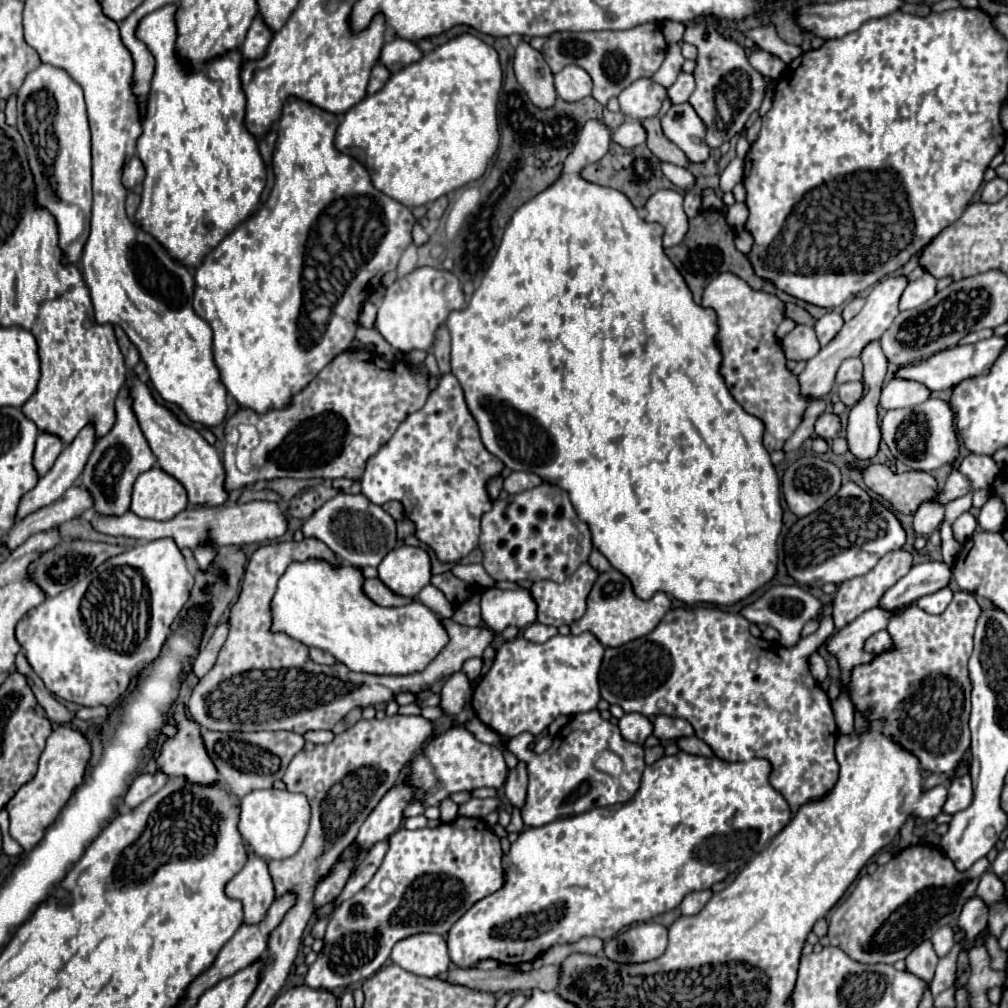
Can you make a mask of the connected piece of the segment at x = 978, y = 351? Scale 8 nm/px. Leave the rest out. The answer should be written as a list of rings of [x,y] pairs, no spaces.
[[[987,338],[981,340],[977,344],[965,344],[965,346],[955,346],[955,348],[947,348],[941,350],[925,360],[907,364],[907,366],[899,366],[895,370],[895,378],[903,378],[903,380],[915,380],[925,384],[929,390],[951,390],[955,384],[959,384],[963,378],[971,378],[971,376],[979,376],[985,374],[989,370],[989,366],[993,364],[993,360],[999,356],[1001,348],[1005,346],[1005,338]]]

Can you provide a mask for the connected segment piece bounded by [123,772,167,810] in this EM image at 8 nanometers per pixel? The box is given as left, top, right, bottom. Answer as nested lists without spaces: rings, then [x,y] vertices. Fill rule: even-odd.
[[[161,772],[155,774],[141,774],[133,780],[129,792],[123,798],[123,804],[127,810],[135,810],[141,802],[145,802],[149,796],[159,792],[167,784],[167,776],[161,776]]]

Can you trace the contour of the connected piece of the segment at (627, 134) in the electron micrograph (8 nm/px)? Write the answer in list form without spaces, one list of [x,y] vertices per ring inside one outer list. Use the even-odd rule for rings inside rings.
[[[629,120],[623,122],[615,132],[613,132],[613,142],[617,142],[623,148],[635,148],[645,142],[645,130],[641,128],[639,120]]]

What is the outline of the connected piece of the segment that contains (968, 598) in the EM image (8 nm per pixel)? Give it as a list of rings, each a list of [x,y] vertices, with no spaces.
[[[958,591],[943,616],[923,612],[917,626],[889,628],[895,648],[851,674],[849,694],[869,720],[881,718],[885,734],[913,752],[931,772],[953,772],[969,748],[969,676],[967,660],[973,652],[973,630],[981,608],[975,597]]]

